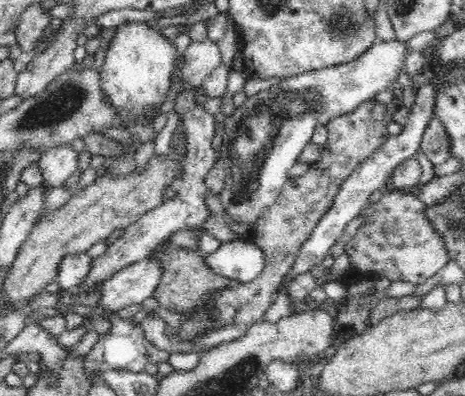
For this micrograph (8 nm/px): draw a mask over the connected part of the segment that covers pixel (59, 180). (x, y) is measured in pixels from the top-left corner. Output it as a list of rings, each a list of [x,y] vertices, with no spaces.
[[[70,145],[57,146],[43,152],[38,161],[43,184],[49,189],[62,187],[63,183],[77,171],[79,154]]]

